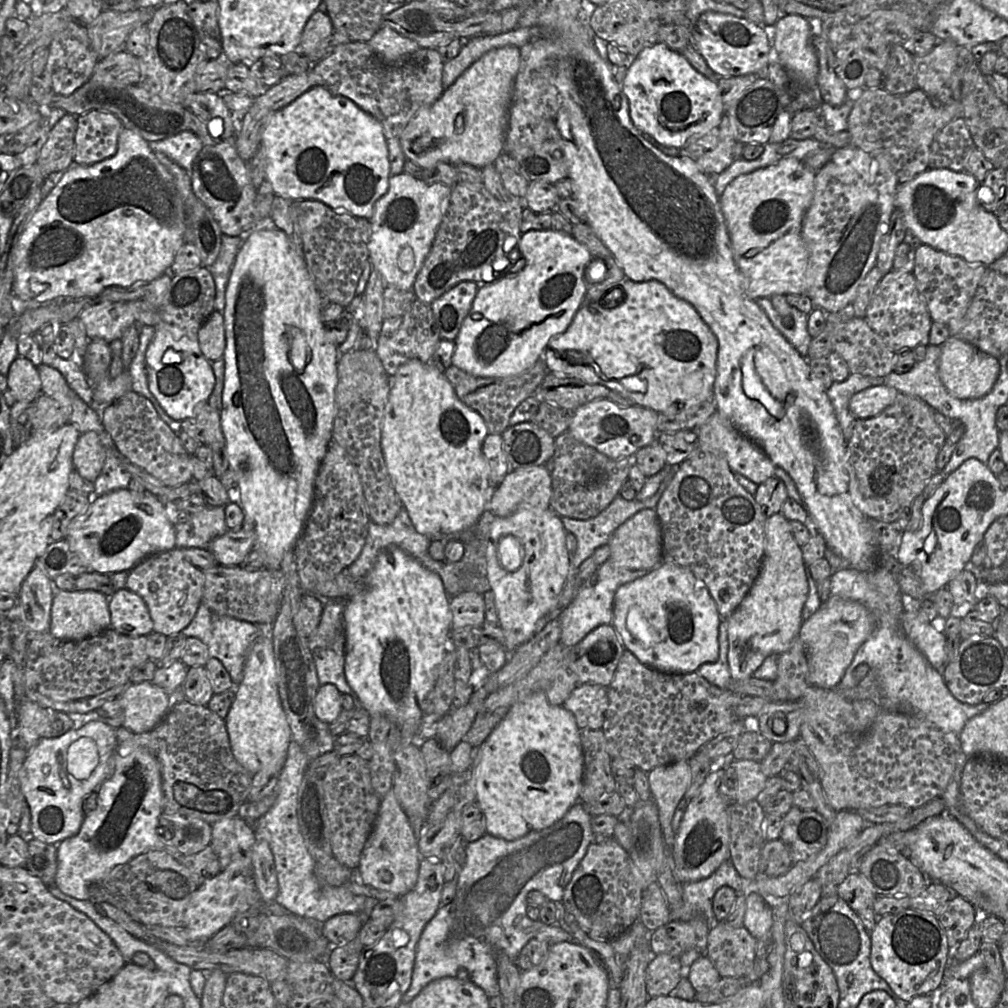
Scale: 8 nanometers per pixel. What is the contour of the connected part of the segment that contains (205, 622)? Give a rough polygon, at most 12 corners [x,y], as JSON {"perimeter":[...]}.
{"perimeter":[[201,603],[180,633],[200,639],[236,686],[263,628]]}

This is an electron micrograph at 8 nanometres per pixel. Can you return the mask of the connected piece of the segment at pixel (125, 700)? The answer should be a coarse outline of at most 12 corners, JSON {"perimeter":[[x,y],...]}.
{"perimeter":[[149,681],[117,698],[124,727],[153,730],[170,709],[169,695]]}

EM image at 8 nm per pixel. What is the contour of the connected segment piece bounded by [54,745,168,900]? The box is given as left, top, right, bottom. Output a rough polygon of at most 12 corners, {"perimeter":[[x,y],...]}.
{"perimeter":[[118,747],[97,807],[57,844],[54,885],[89,885],[150,850],[164,795],[158,760]]}

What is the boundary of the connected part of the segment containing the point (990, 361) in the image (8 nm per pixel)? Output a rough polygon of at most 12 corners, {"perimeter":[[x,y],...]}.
{"perimeter":[[956,337],[940,347],[939,375],[953,397],[992,390],[999,359]]}

